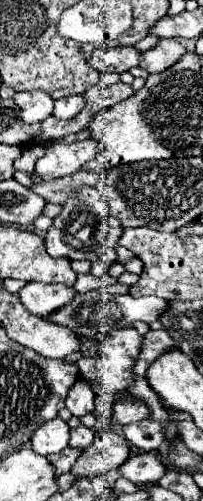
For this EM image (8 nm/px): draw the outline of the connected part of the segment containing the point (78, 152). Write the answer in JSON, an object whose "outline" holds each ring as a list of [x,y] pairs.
{"outline":[[[93,138],[79,140],[79,142],[57,142],[47,146],[43,158],[37,160],[35,172],[41,180],[53,180],[67,174],[75,174],[83,168],[85,162],[93,160],[101,150],[101,144]]]}

